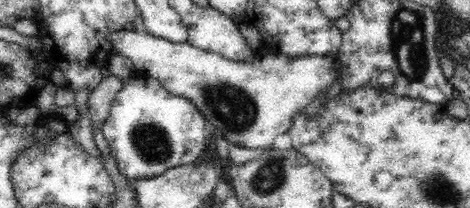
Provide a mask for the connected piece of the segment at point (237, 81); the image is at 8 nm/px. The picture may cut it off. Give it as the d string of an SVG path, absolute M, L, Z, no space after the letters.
M119 30L108 38L117 54L130 58L138 72L155 77L169 92L188 98L215 133L245 148L269 148L279 134L289 130L293 117L339 78L341 70L337 57L295 58L271 52L261 60L239 62L197 48L189 41L169 42L140 30Z

